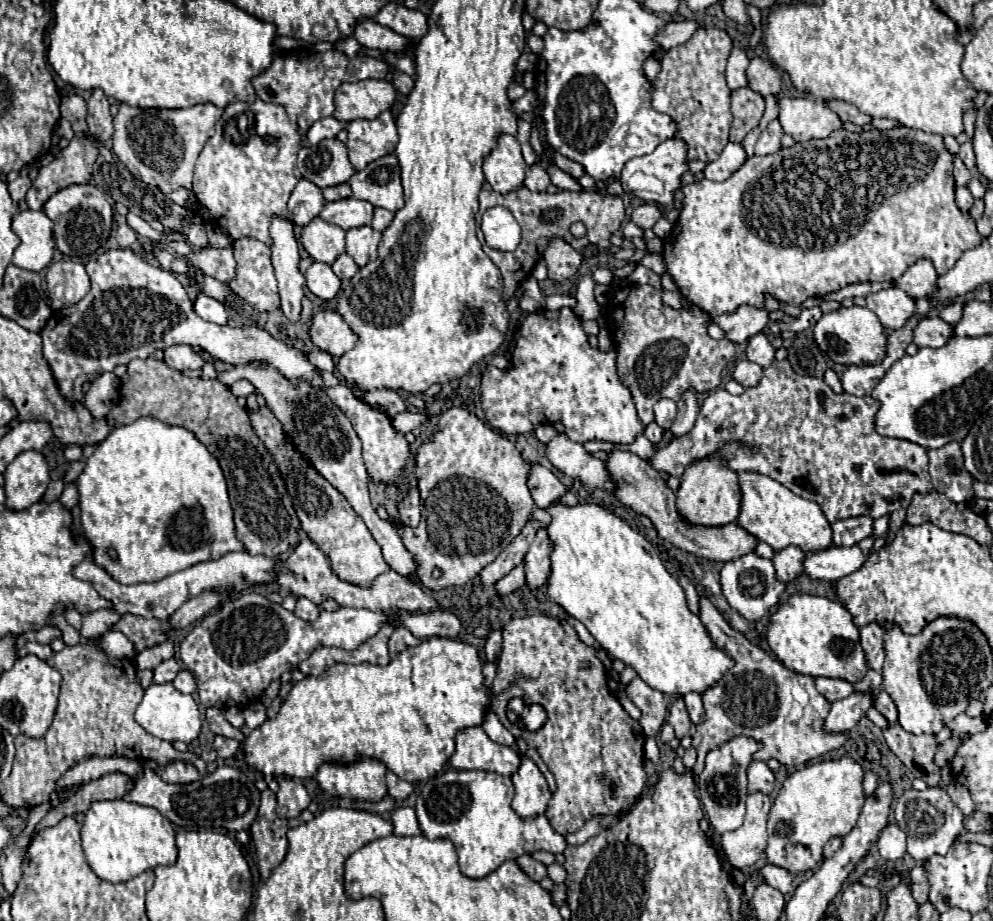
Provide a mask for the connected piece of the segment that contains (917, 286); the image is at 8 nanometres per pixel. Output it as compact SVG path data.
M918 260L896 280L896 286L902 288L910 298L918 300L936 294L936 280L938 272L932 260Z

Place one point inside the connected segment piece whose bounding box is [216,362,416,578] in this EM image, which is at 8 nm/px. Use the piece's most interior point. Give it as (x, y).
(320, 430)

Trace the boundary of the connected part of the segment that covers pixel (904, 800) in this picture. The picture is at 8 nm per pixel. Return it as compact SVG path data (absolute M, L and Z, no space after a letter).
M948 766L940 768L940 782L936 786L928 786L924 792L920 790L906 790L898 800L896 800L896 808L894 808L894 816L896 822L900 826L902 832L906 832L908 836L908 854L914 860L928 860L932 854L946 854L950 850L950 846L954 844L956 836L964 830L964 816L960 812L960 808L950 800L950 796L946 794L946 786L950 782L950 774L946 776L946 772L950 772Z

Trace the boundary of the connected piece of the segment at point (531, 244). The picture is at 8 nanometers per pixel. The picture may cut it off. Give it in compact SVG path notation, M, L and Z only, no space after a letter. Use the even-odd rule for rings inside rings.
M488 182L482 184L482 192L480 192L480 210L476 220L480 222L482 212L486 212L486 208L492 206L504 206L508 208L514 218L518 220L518 224L522 226L522 242L518 244L518 248L514 252L492 252L486 244L482 246L486 250L486 254L492 258L492 262L500 268L502 272L502 280L504 280L504 290L502 296L504 300L510 300L510 296L516 292L518 284L534 270L536 262L542 258L548 240L552 236L564 238L568 244L572 244L576 250L582 250L588 244L596 244L598 248L610 248L610 236L620 228L622 220L624 220L624 204L620 196L610 196L610 194L600 194L600 192L588 192L588 190L580 190L580 192L566 192L560 190L556 194L540 194L540 192L530 192L526 186L520 186L518 190L510 192L510 194L498 194L490 188ZM572 222L582 222L586 226L586 234L582 238L574 238L570 234L570 226Z

